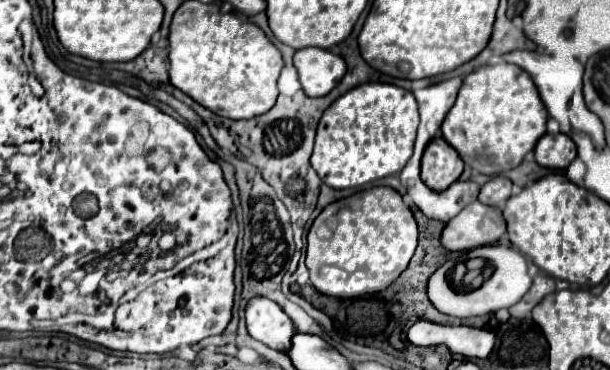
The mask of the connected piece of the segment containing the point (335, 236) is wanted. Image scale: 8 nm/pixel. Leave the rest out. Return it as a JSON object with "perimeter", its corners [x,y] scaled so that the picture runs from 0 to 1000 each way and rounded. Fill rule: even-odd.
{"perimeter":[[[641,505],[595,511],[536,554],[503,635],[503,722],[513,776],[543,803],[575,808],[634,781],[670,716],[684,668],[684,603]]]}

